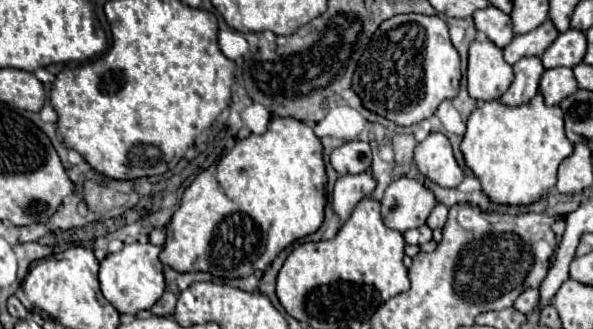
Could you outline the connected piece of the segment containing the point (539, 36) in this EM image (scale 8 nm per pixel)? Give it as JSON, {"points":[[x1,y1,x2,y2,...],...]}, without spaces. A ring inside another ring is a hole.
{"points":[[547,18,539,28,527,32,527,34,517,34,509,46,503,48,503,56,509,64,515,64,523,56,537,56,551,46,551,42,559,36,559,30,553,26,553,22]]}

